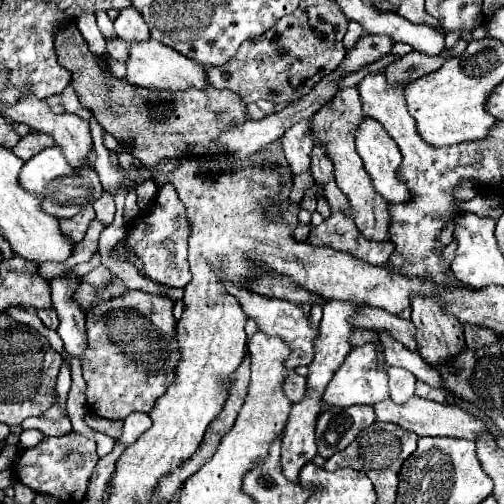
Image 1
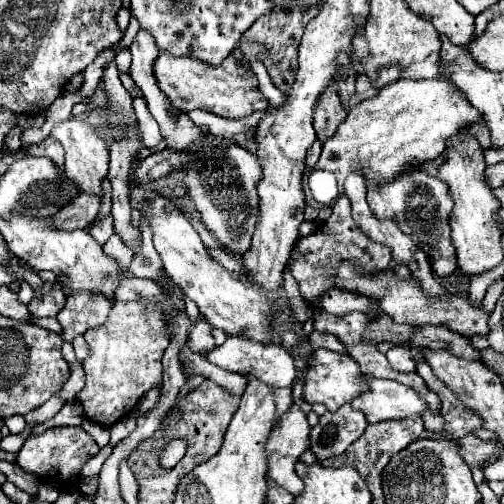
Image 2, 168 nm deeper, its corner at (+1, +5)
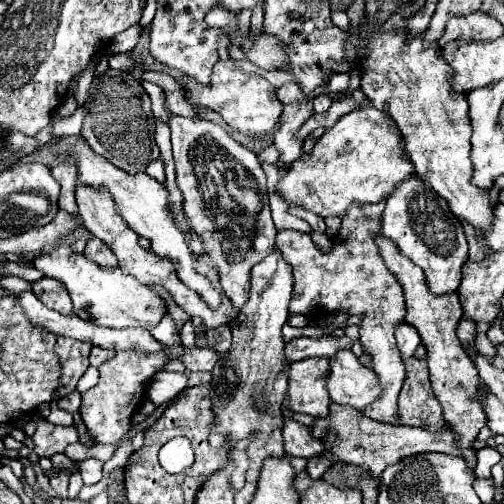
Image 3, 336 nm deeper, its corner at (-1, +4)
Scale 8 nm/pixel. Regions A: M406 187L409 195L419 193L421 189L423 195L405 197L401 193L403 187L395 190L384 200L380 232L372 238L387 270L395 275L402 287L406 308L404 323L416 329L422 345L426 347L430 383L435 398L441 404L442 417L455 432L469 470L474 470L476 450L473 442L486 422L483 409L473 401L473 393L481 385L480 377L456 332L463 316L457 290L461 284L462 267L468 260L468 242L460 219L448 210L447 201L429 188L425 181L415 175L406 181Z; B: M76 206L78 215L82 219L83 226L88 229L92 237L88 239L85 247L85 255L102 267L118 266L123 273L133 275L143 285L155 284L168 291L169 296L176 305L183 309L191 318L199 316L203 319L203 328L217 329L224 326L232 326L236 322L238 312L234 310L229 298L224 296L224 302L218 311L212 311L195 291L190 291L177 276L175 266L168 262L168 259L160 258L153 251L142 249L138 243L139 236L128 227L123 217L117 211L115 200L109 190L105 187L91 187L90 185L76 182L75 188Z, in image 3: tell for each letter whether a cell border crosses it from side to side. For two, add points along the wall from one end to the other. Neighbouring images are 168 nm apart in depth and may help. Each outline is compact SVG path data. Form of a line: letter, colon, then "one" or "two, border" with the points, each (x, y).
A: two, border (379, 232), (390, 238), (422, 270), (426, 285), (432, 291), (438, 294), (456, 291)
B: two, border (92, 236), (97, 236), (110, 248), (118, 265)

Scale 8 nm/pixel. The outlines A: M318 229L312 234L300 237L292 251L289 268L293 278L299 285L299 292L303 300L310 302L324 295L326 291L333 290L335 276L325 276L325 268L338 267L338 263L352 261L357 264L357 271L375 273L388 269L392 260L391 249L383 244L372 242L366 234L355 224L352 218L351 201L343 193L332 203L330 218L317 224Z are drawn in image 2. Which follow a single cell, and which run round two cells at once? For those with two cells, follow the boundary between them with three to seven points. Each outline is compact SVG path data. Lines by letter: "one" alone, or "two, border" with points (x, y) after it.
A: one

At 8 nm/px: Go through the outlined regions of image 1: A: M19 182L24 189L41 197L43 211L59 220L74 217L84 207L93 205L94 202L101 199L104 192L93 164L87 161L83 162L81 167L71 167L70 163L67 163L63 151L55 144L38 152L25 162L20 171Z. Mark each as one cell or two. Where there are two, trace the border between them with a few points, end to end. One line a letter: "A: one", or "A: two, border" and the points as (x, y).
A: one

